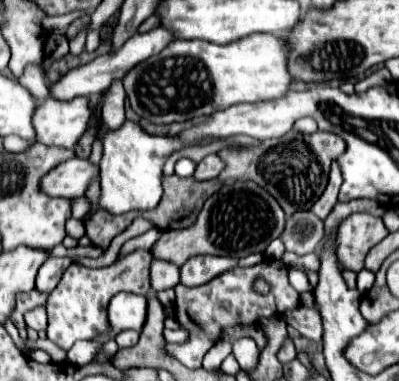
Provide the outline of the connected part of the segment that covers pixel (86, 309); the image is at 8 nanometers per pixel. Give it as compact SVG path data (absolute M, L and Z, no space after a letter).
M136 250L126 258L120 258L116 264L106 268L86 268L82 264L72 264L64 272L60 284L50 294L46 302L48 310L48 338L56 342L62 350L70 350L78 340L92 340L100 332L108 330L108 316L106 308L112 296L118 292L132 292L146 296L150 290L148 282L148 268L152 256L146 250Z

